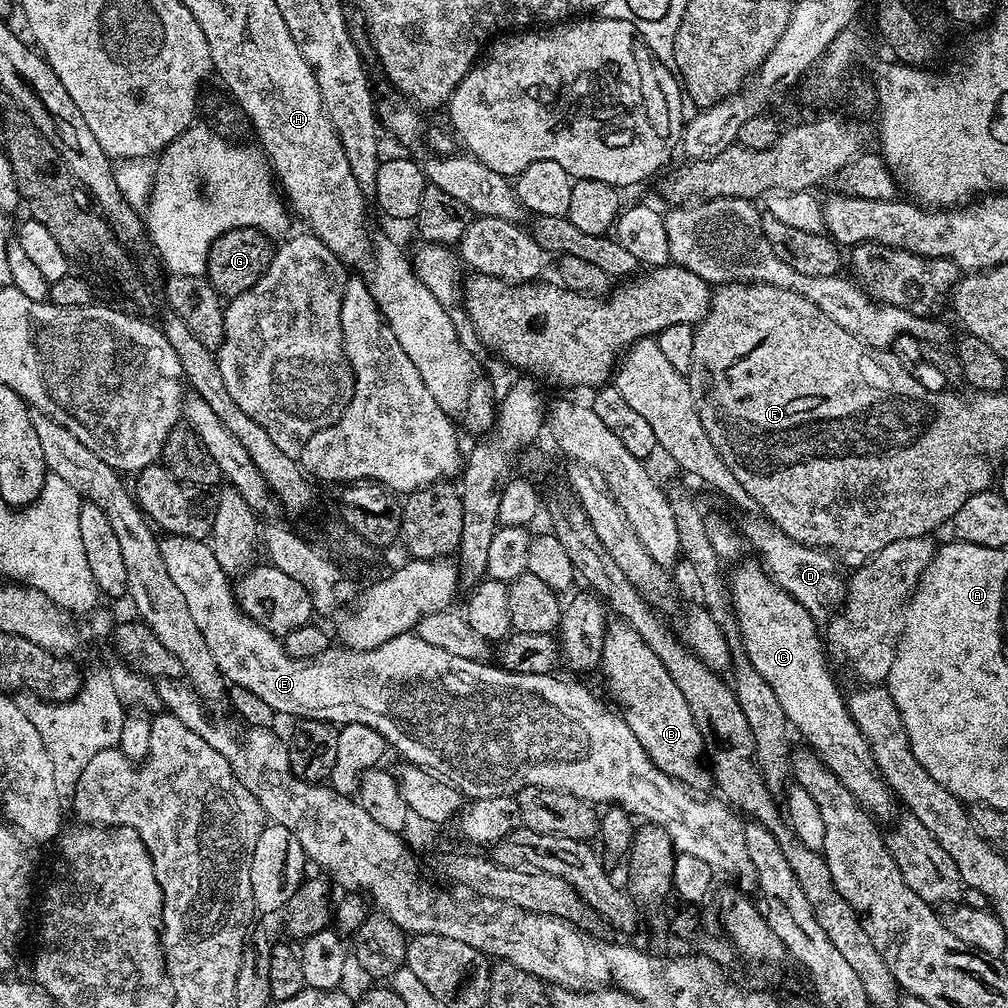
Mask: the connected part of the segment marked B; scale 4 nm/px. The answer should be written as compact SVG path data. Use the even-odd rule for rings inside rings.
M619 618L613 619L606 630L599 671L604 672L605 678L608 679L608 692L612 695L613 702L617 704L615 707L619 715L623 716L626 726L630 726L630 730L634 732L634 738L638 738L638 742L642 744L642 750L646 750L654 766L693 793L707 793L704 791L707 788L711 789L714 781L711 771L706 767L704 739L686 698L682 698L682 692L678 690L678 686L674 684L674 680L650 646L634 632L630 625Z

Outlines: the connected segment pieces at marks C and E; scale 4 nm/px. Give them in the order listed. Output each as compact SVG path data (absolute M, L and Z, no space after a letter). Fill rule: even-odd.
M752 560L738 565L732 582L730 578L730 599L745 652L754 670L774 690L789 725L800 731L804 739L801 741L820 755L821 762L850 790L861 808L882 822L893 815L894 793L880 777L870 746L848 712L845 697L840 697L839 686L832 681L826 644L821 629L820 632L816 629L818 621Z
M165 535L160 540L160 553L174 586L178 586L182 598L186 598L186 610L190 610L195 625L202 630L202 638L206 638L206 646L210 646L210 654L214 654L214 662L218 662L229 685L251 690L278 716L284 714L338 726L358 723L372 728L405 759L408 748L400 744L404 736L400 736L396 728L388 728L384 716L376 716L376 720L364 716L364 696L368 696L370 686L404 684L404 648L408 648L408 634L396 636L369 652L329 646L313 659L296 659L285 651L281 637L270 634L240 611L229 573L218 564L210 543Z

